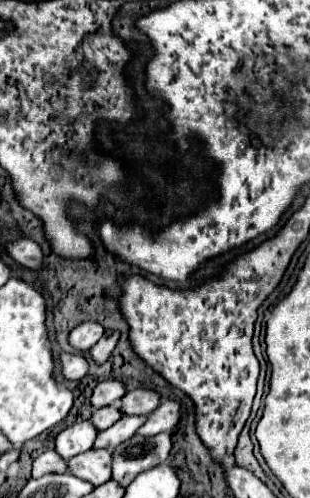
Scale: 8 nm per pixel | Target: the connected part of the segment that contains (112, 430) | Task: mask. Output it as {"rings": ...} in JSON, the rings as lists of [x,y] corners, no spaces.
{"rings":[[[124,415],[118,423],[114,423],[112,427],[108,427],[106,431],[100,431],[98,433],[98,439],[94,443],[94,449],[98,449],[98,447],[104,447],[104,449],[118,447],[126,439],[134,437],[134,433],[138,431],[138,427],[142,427],[142,421],[146,421],[146,417]]]}

